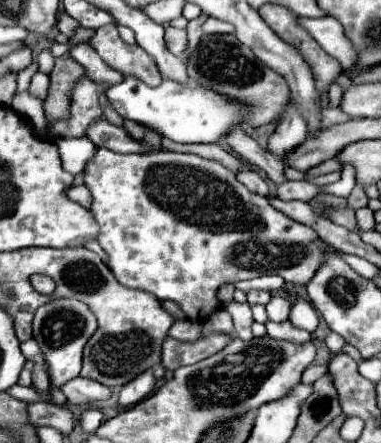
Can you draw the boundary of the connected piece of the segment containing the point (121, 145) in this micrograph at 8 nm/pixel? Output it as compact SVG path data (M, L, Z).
M105 118L93 122L87 130L87 138L93 140L101 148L109 148L113 152L147 152L143 142L135 142L123 126L113 126Z

